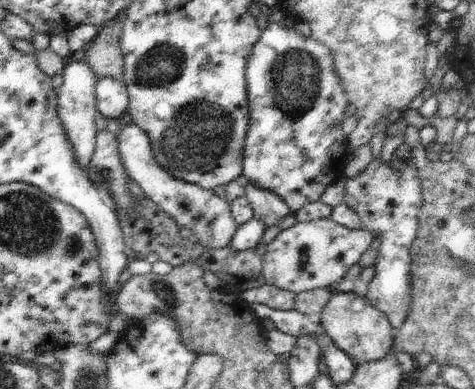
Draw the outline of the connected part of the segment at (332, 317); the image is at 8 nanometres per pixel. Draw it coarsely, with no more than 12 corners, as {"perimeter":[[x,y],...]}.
{"perimeter":[[334,290],[318,326],[356,366],[394,346],[388,318]]}

